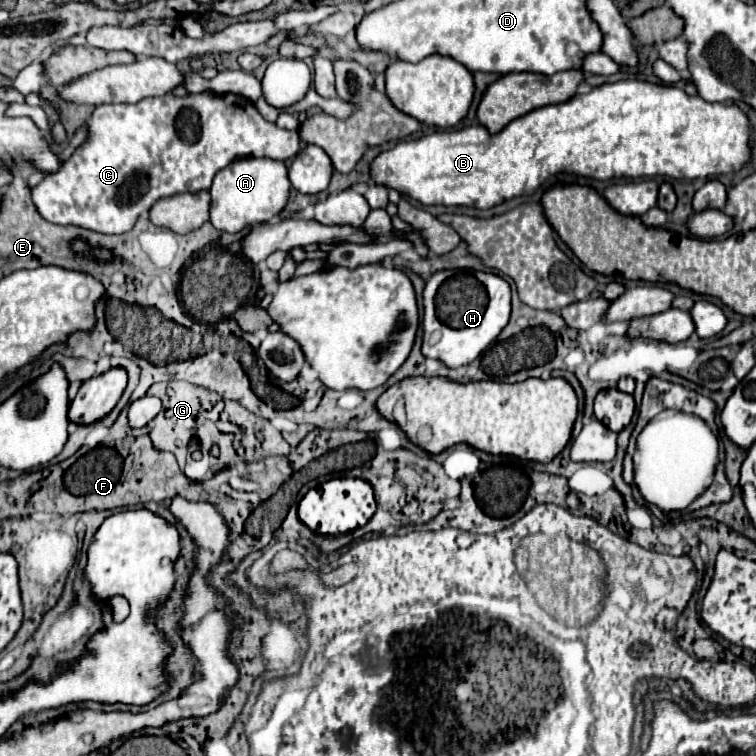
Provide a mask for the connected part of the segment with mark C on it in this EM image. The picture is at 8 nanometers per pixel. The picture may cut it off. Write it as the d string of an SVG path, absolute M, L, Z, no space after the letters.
M190 94L144 98L136 104L100 104L84 122L86 142L58 168L46 176L34 190L32 198L38 212L54 224L76 224L102 234L128 232L136 218L150 206L172 194L208 190L214 174L240 158L288 160L300 150L296 130L284 130L264 120L248 98L236 94Z

